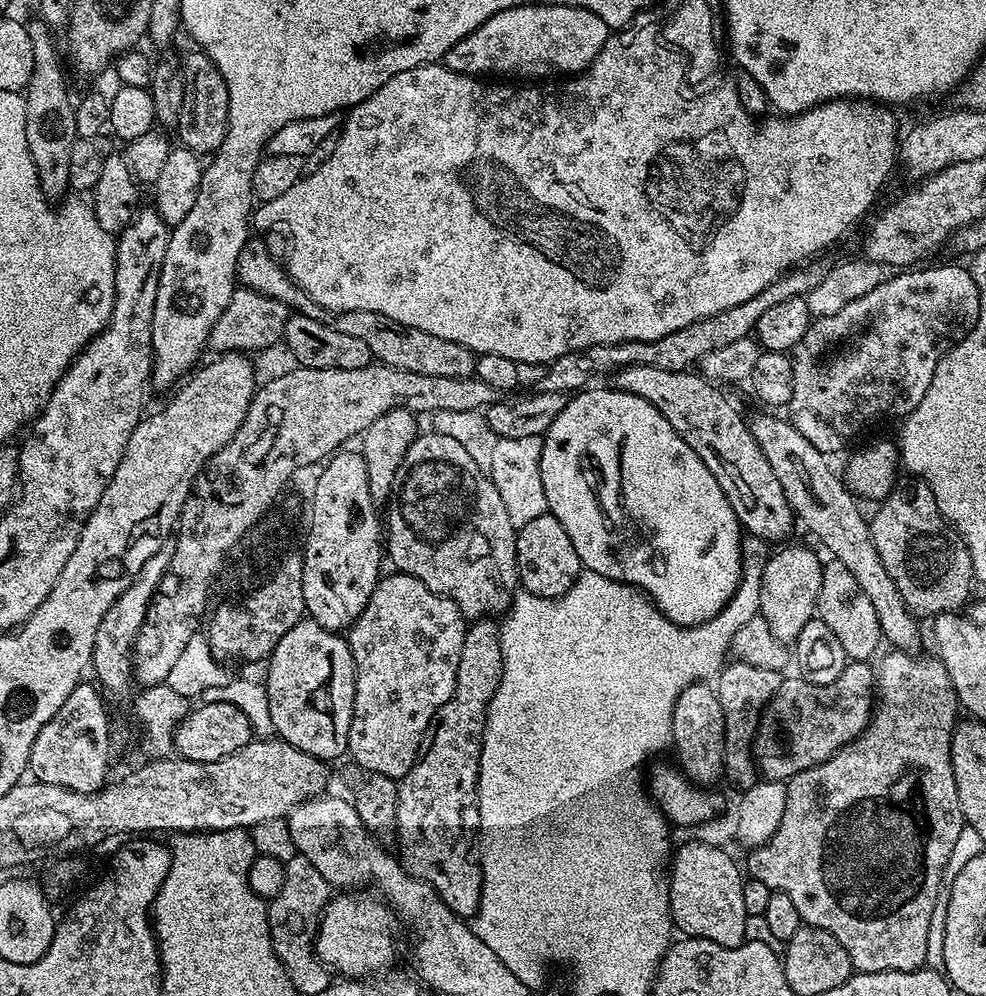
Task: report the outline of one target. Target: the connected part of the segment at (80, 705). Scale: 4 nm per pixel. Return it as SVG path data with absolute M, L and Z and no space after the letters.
M81 682L70 698L62 702L58 714L38 734L32 747L30 772L39 783L62 786L75 792L99 792L108 776L109 725L105 697L95 683Z

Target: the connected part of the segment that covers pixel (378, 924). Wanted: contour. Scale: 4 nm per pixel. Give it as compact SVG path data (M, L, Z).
M348 890L333 895L316 929L316 957L325 968L336 974L341 972L344 978L371 977L371 972L380 972L396 960L398 917L383 899L368 894L364 890Z

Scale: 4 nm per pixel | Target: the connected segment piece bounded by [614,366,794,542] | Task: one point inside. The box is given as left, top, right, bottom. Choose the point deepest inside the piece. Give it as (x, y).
(712, 427)

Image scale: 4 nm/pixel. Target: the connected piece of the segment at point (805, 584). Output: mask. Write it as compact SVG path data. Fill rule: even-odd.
M789 543L771 553L762 570L762 594L760 595L760 614L766 618L766 626L774 638L783 644L791 645L802 634L802 626L810 622L816 615L818 590L822 590L822 570L824 564L808 548L800 544Z

